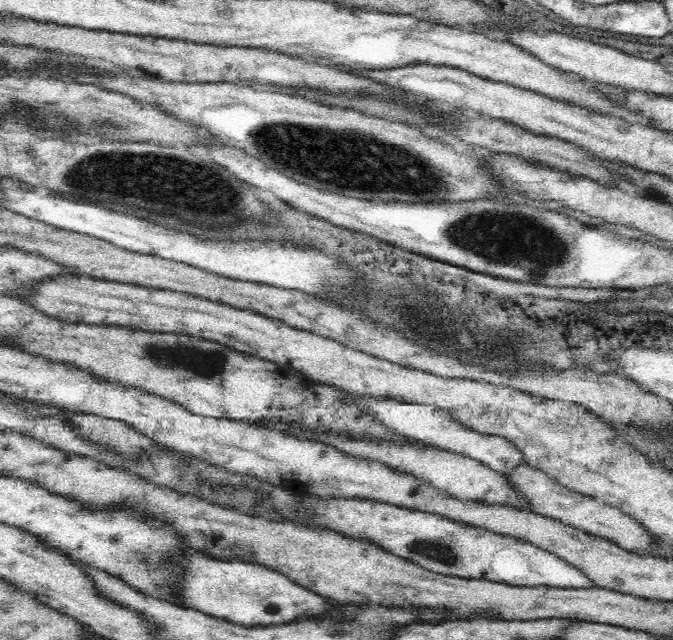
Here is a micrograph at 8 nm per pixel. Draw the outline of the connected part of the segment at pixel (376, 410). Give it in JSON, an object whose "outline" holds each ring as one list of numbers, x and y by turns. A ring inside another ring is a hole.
{"outline":[[340,390,341,400,357,406,359,410,365,412,378,421,379,424,386,426,389,432,400,434,405,439,416,440,424,446,438,447,456,454,461,454,477,462,486,464,490,469,504,476,510,476,514,470,526,465,526,459,521,450,506,438,494,435,482,435,477,431,470,431,470,428,462,425,462,422,454,419,452,413,438,409,432,404,410,404,398,399,374,399,367,394,356,394,349,390]]}

